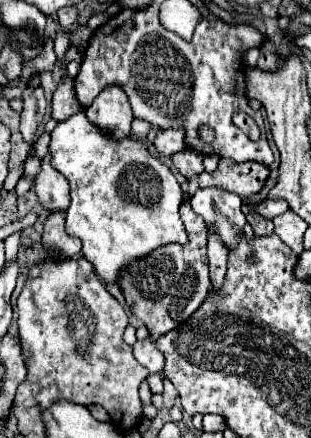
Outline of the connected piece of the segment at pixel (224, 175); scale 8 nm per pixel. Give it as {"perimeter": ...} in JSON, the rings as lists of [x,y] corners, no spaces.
{"perimeter":[[[221,159],[213,173],[199,175],[199,187],[221,187],[231,193],[237,193],[241,199],[257,195],[269,175],[265,165],[247,161],[233,163],[231,159]]]}

